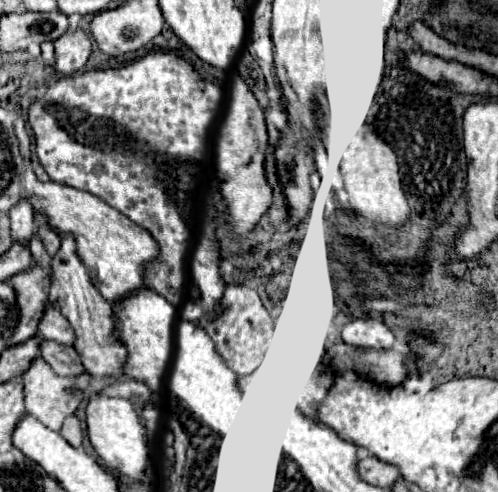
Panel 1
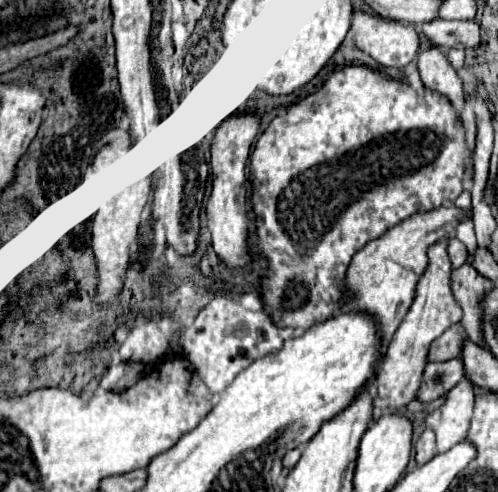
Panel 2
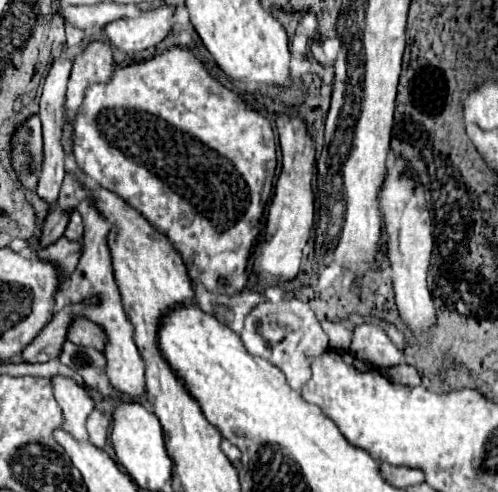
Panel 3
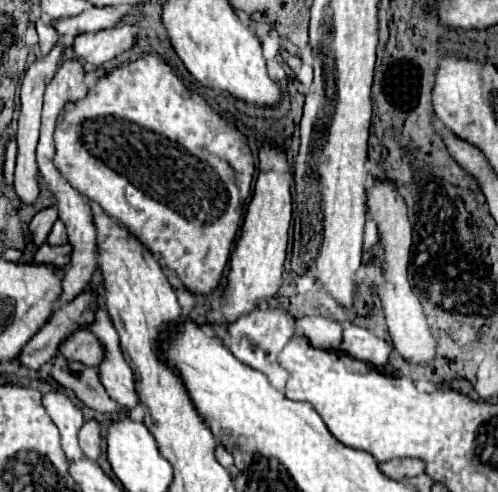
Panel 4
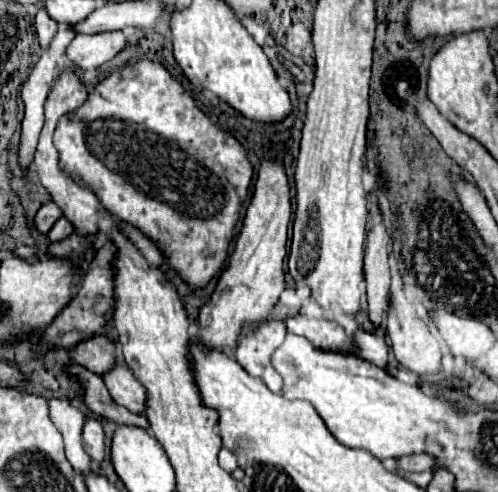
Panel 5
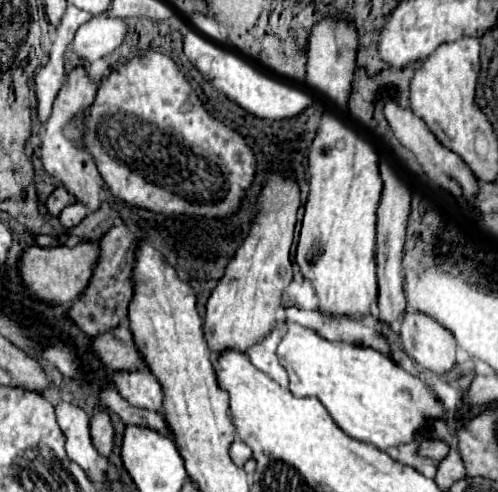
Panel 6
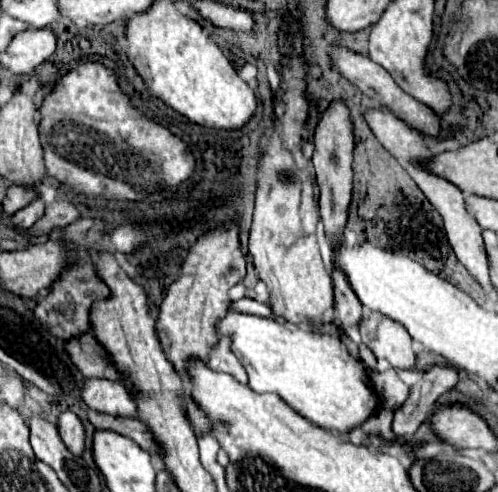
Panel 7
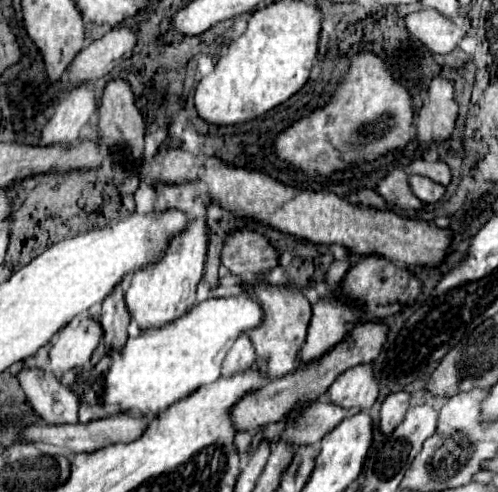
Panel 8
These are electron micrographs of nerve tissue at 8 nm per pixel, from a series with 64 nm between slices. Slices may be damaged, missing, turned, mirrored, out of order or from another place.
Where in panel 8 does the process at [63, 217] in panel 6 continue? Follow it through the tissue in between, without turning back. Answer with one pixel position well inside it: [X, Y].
[424, 189]

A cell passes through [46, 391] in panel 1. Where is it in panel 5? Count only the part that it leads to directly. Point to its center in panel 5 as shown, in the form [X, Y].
[69, 421]

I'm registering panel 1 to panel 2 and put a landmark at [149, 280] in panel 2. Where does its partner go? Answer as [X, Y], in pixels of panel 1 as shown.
[356, 279]

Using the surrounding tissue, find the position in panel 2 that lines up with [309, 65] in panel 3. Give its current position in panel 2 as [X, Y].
[199, 46]

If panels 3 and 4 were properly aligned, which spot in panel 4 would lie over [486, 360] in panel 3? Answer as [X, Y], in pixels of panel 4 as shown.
[472, 352]

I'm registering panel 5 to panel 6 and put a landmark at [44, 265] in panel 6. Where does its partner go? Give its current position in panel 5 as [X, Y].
[37, 275]

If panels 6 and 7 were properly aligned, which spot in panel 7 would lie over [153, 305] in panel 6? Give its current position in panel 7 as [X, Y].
[107, 307]

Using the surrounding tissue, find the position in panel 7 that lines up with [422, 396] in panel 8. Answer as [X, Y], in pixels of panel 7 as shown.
[47, 418]

